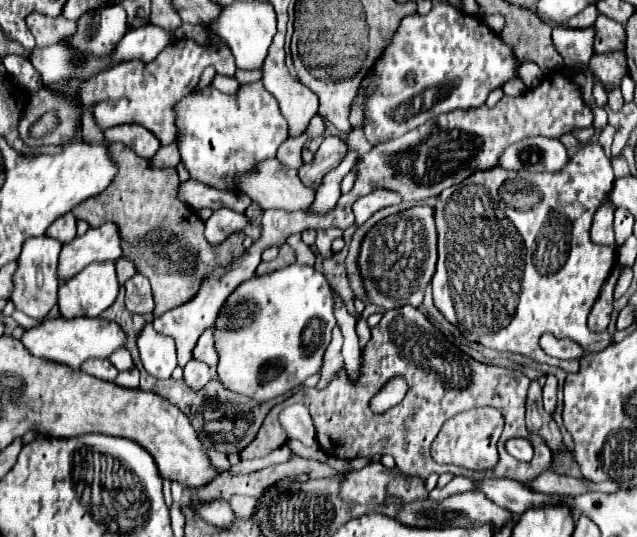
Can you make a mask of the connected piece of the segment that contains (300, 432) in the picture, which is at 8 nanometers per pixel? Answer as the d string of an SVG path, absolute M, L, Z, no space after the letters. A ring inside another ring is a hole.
M302 403L288 405L279 414L279 421L282 423L282 427L286 429L290 439L298 439L308 447L316 443L316 431L314 431L314 425L312 425L312 417ZM310 431L312 431L312 435L310 435Z

